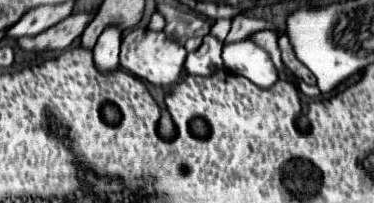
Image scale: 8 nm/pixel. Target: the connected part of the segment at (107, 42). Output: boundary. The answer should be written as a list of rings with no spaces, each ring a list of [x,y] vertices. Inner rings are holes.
[[[106,28],[104,34],[100,34],[96,46],[92,48],[94,66],[98,72],[114,72],[120,68],[118,64],[118,52],[120,52],[120,40],[122,32],[116,28]]]

